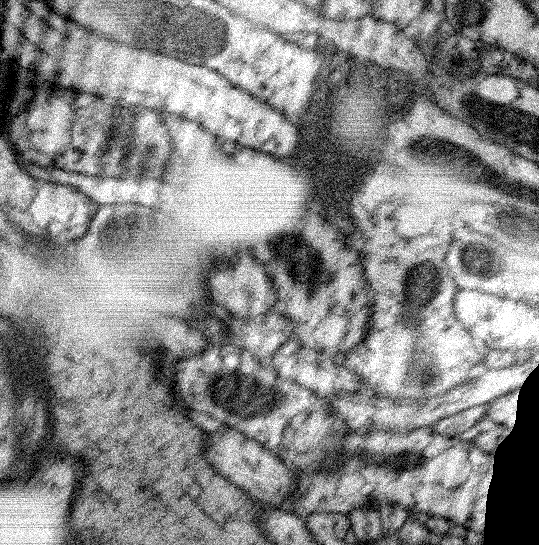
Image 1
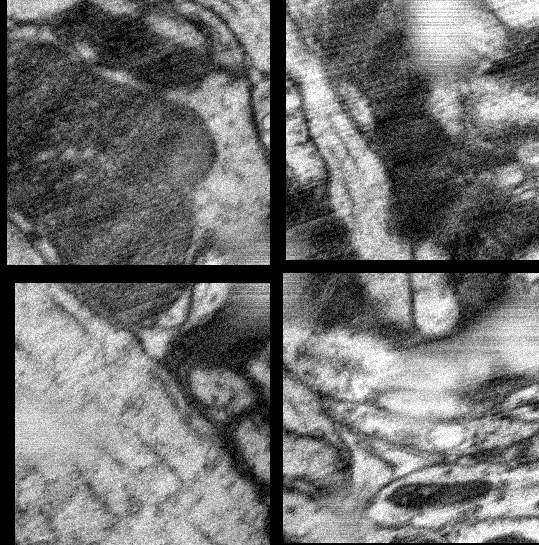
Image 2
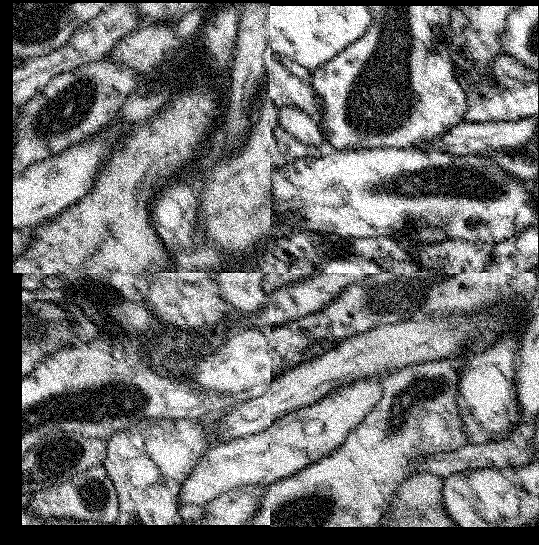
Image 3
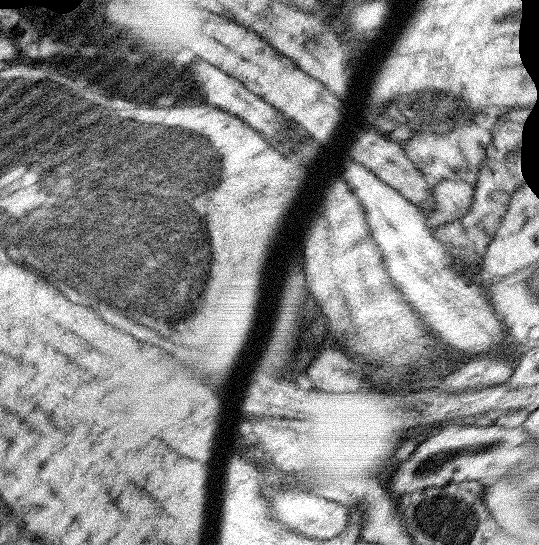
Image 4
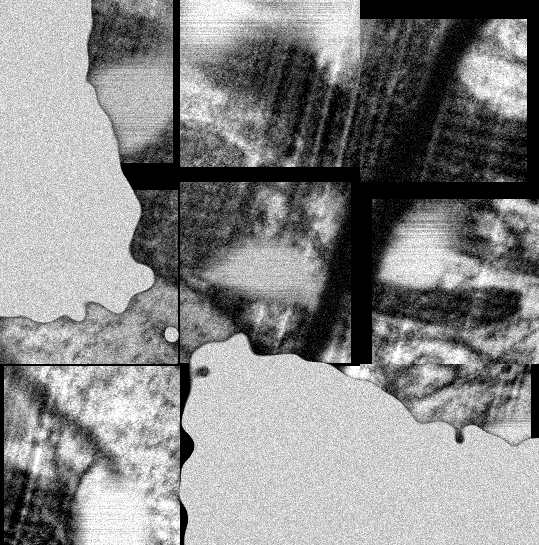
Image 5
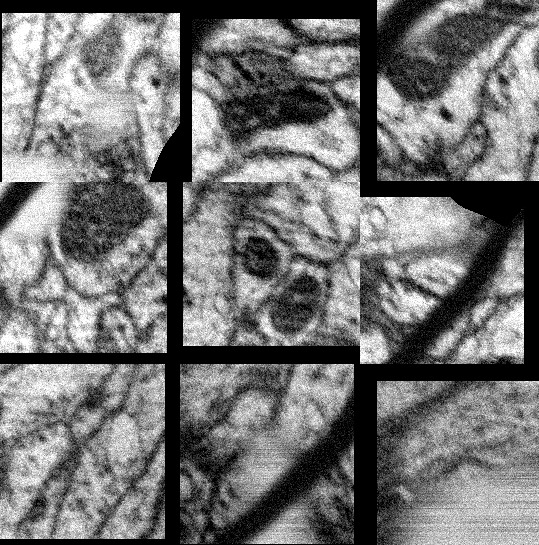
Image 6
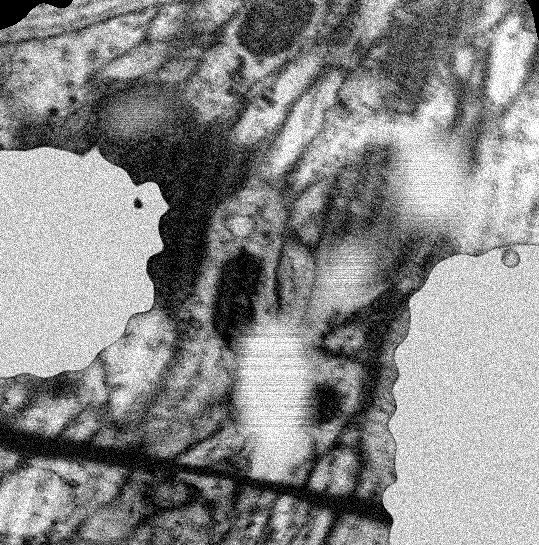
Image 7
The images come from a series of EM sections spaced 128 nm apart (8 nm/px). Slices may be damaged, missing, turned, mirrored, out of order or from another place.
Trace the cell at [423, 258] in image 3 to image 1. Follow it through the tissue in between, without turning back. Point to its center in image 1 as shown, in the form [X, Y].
[335, 534]

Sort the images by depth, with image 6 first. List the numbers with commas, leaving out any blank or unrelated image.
6, 3, 1, 7, 5, 2, 4

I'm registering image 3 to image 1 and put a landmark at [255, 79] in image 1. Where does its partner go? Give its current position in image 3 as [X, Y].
[308, 345]

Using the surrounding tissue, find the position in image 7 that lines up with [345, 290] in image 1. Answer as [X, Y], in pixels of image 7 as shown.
[216, 341]

